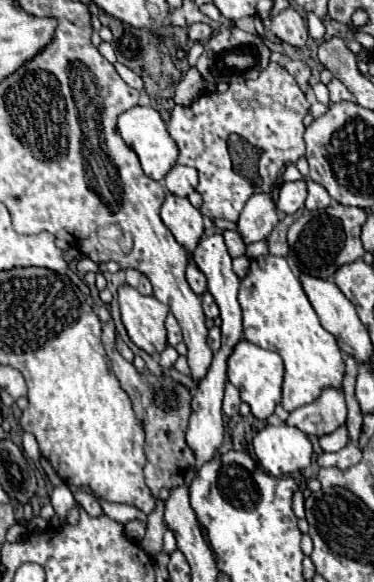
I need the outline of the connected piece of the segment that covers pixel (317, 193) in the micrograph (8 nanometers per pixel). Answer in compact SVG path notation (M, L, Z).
M307 181L307 183L309 183L309 195L307 195L305 207L307 209L325 209L325 207L329 207L331 197L325 191L325 187L321 187L319 183L313 183L313 181Z

